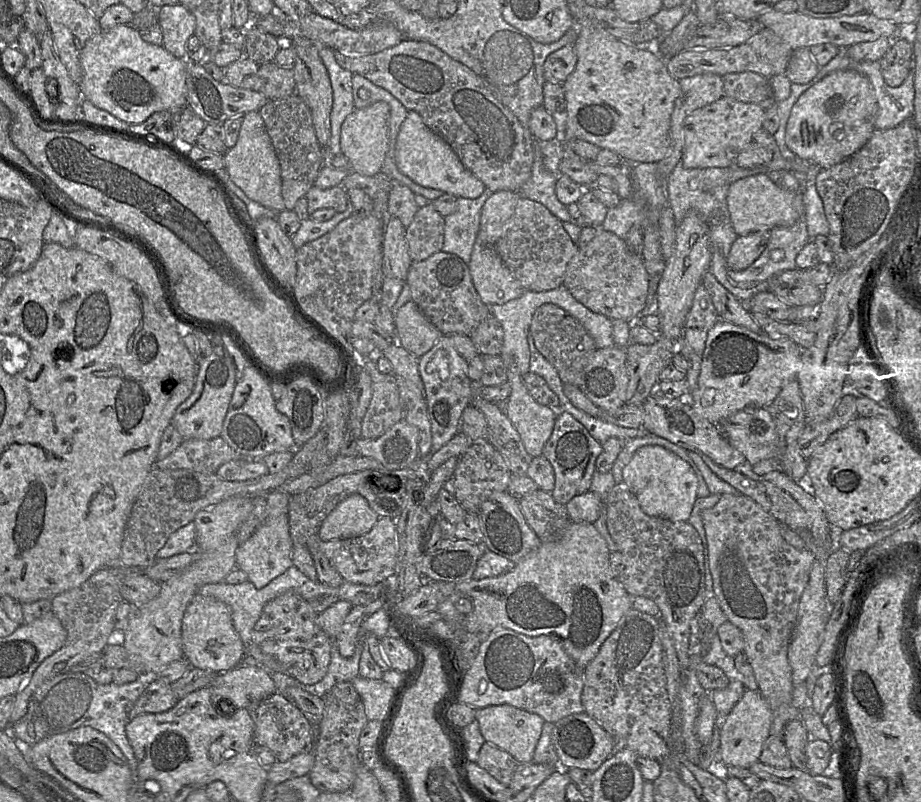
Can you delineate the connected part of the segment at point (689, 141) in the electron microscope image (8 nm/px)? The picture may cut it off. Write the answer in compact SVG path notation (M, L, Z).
M731 97L720 99L697 109L686 117L683 126L684 151L682 162L686 168L725 168L734 166L738 155L762 129L766 109Z

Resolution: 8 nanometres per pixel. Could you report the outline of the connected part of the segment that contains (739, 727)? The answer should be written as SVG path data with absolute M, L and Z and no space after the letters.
M747 689L719 728L718 760L726 767L749 768L758 762L765 741L770 735L772 710L758 690Z

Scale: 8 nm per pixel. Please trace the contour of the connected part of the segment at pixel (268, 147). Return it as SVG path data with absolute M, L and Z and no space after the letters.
M250 111L242 117L237 141L224 153L224 169L229 179L251 200L277 212L285 209L279 160L259 111Z

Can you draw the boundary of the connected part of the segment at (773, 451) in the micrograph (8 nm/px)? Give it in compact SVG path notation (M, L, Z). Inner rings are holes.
M766 408L740 410L724 420L719 427L730 444L742 453L752 466L767 459L779 461L779 438L773 418Z

